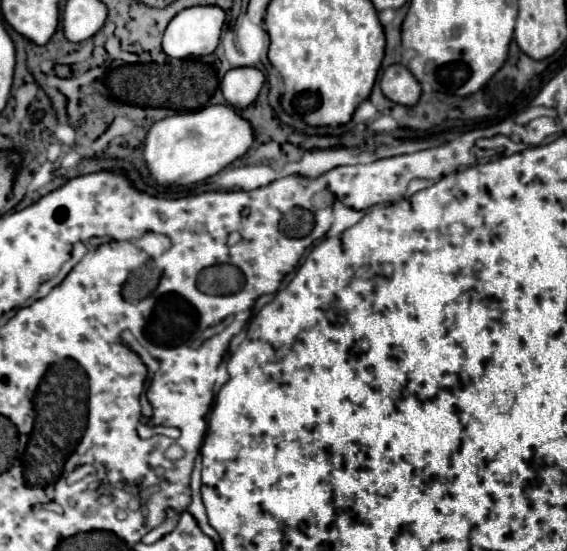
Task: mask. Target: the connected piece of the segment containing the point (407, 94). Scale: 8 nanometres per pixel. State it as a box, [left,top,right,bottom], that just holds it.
[379,64,421,106]

